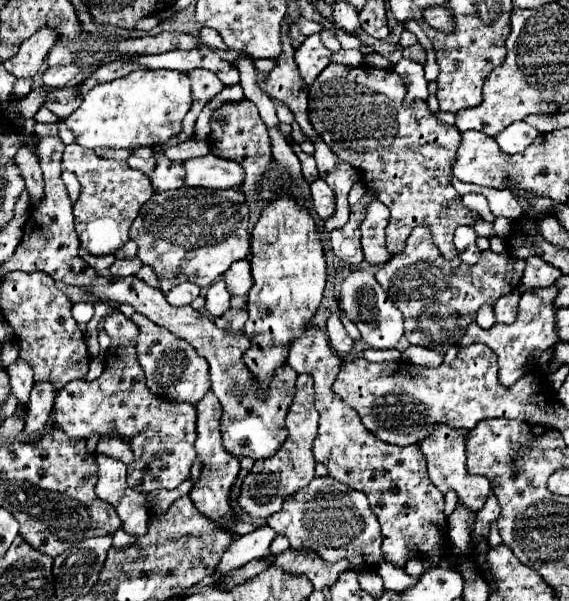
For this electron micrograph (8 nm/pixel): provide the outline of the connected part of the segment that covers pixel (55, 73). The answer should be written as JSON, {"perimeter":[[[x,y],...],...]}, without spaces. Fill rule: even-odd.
{"perimeter":[[[76,64],[48,68],[46,74],[44,74],[44,84],[46,84],[48,88],[62,88],[62,86],[66,86],[78,72],[80,72],[80,70],[78,70]]]}

